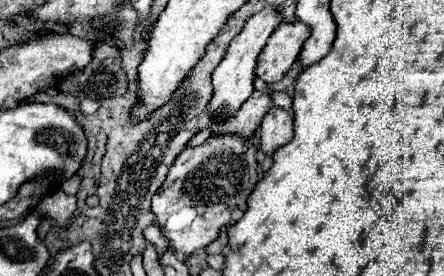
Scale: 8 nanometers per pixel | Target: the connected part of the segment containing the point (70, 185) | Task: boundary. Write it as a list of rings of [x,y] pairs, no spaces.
[[[77,172],[71,178],[62,182],[61,189],[68,195],[75,195],[79,190],[81,180],[82,176]]]

